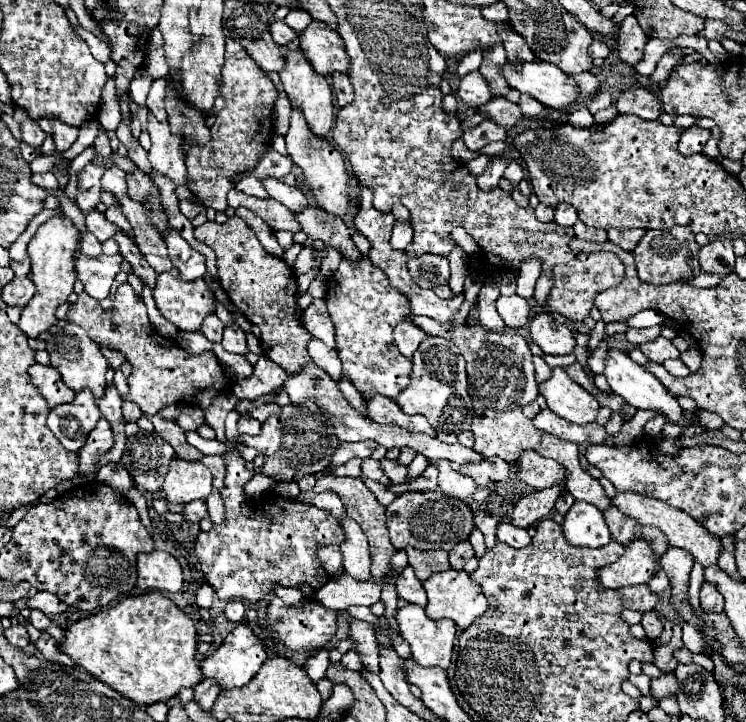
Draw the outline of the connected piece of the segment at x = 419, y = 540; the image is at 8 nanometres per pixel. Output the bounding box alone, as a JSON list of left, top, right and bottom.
[386,492,474,552]

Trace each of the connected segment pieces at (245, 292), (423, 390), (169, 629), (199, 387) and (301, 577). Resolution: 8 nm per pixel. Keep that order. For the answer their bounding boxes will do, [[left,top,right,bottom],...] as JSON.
[[194,216,312,374],[394,336,472,432],[60,592,204,706],[66,282,234,416],[196,450,346,602]]

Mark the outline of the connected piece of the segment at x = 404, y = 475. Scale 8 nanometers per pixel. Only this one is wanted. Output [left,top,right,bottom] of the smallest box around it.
[380,458,408,484]

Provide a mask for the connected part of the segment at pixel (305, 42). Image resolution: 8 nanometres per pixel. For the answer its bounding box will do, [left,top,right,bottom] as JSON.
[298,20,350,76]

